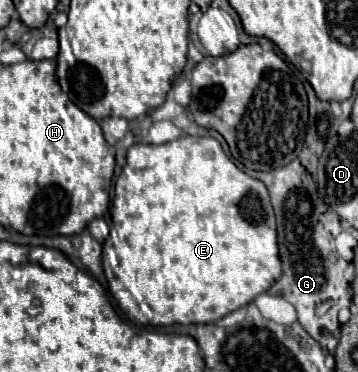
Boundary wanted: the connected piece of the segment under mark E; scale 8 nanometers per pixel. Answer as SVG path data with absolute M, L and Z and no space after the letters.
M181 136L173 142L153 146L153 144L133 144L127 150L127 164L121 176L115 182L115 198L111 206L110 233L102 246L102 265L109 292L111 292L123 314L137 324L159 326L159 324L209 324L223 318L225 314L247 306L255 296L267 292L271 284L281 276L281 260L277 252L276 218L269 202L269 192L263 182L247 176L241 172L223 152L221 144L211 138L195 138L195 136Z

